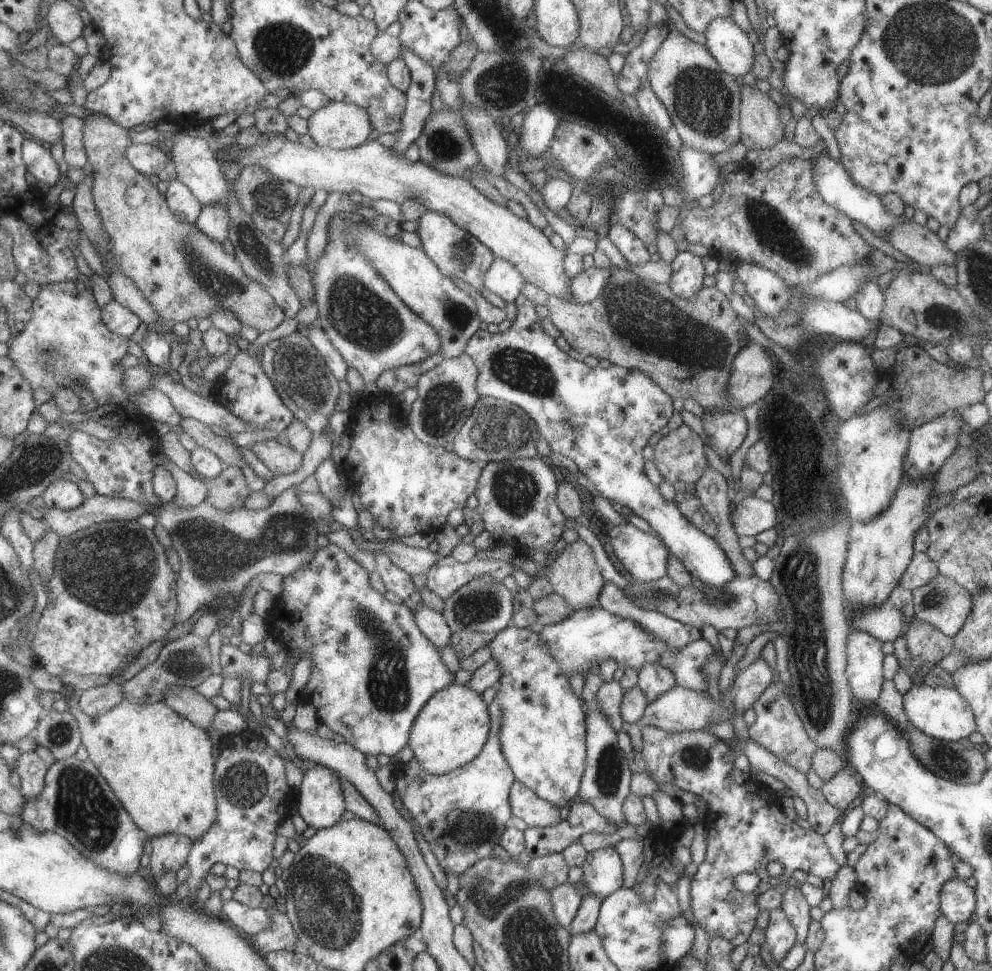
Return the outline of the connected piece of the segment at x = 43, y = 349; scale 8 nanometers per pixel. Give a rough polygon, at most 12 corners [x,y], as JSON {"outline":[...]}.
{"outline":[[83,283],[41,285],[6,357],[30,389],[84,388],[173,426],[155,387],[129,394],[111,332]]}

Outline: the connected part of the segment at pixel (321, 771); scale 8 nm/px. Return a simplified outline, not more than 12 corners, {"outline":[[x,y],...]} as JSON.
{"outline":[[319,764],[302,774],[295,803],[318,831],[346,808],[339,774]]}

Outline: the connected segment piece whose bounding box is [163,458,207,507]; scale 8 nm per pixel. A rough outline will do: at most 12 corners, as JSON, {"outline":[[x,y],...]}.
{"outline":[[165,458],[163,466],[175,480],[174,499],[196,506],[206,498],[203,482]]}

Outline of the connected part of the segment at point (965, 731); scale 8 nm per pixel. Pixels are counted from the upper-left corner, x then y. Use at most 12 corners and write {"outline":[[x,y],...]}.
{"outline":[[913,684],[902,694],[911,726],[940,741],[976,730],[953,686]]}

